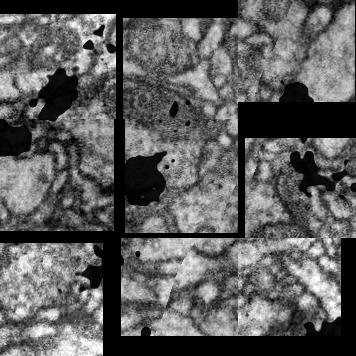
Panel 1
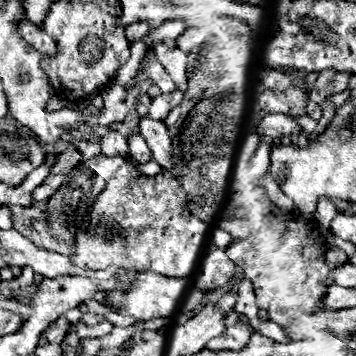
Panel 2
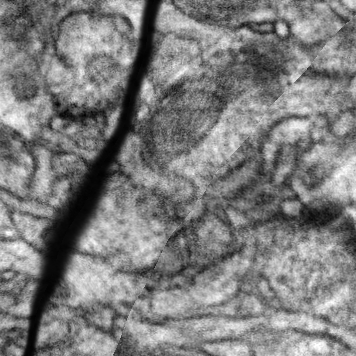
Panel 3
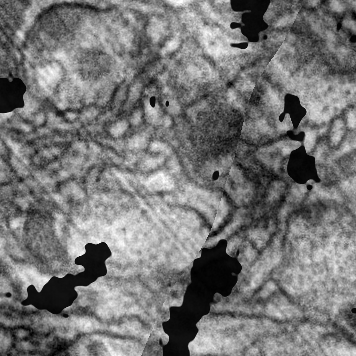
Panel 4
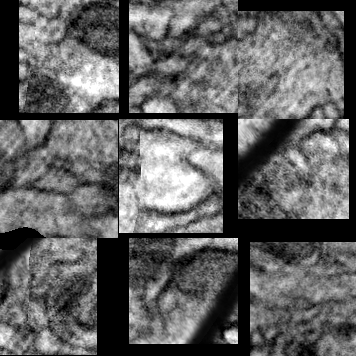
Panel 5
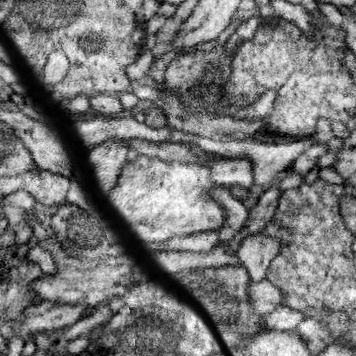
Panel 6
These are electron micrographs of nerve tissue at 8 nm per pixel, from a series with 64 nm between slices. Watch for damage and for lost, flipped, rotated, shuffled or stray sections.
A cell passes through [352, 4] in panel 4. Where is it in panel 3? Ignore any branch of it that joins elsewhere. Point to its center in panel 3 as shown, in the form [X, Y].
[319, 21]

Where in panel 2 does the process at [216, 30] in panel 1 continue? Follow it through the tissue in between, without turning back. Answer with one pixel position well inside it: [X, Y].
[173, 59]

